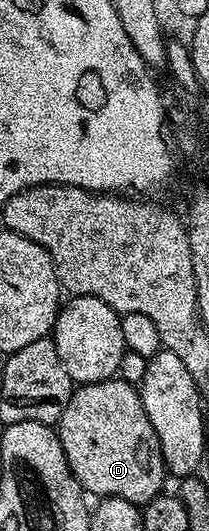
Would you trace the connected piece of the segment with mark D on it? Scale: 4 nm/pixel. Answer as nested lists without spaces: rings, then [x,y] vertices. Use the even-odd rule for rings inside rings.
[[[114,376],[102,382],[78,385],[67,408],[63,408],[60,420],[55,423],[55,429],[63,444],[67,464],[86,495],[97,494],[101,498],[122,498],[128,502],[144,504],[162,493],[164,486],[161,485],[167,479],[167,471],[163,452],[159,448],[159,436],[155,436],[151,420],[147,420],[138,387],[132,386],[130,382]]]

